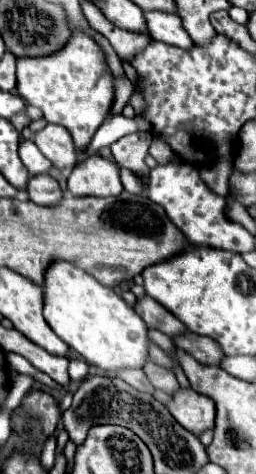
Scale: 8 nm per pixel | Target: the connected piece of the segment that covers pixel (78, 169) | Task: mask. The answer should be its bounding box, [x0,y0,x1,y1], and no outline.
[68,155,124,197]

